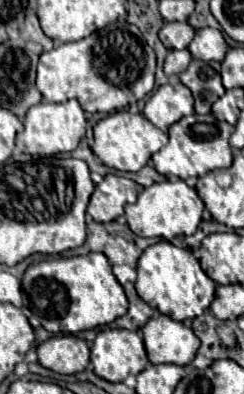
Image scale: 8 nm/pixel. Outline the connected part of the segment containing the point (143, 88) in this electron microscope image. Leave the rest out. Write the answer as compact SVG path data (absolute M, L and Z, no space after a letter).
M116 21L104 29L94 31L90 37L84 37L74 43L62 43L52 51L42 53L38 63L36 85L44 101L48 103L64 103L68 99L78 99L78 103L82 103L82 109L88 113L110 113L128 107L130 95L134 95L136 99L148 95L154 87L154 69L156 55L152 49L146 47L146 39L140 29L126 21Z

